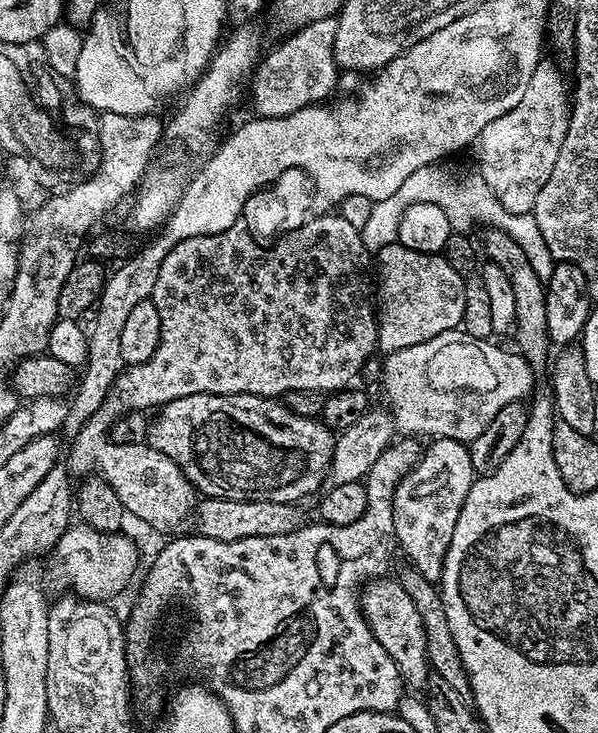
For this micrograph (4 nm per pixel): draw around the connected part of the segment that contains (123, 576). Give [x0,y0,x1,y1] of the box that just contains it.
[51,522,140,602]

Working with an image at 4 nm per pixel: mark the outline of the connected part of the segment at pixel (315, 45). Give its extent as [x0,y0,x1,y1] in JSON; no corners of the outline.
[250,18,338,117]

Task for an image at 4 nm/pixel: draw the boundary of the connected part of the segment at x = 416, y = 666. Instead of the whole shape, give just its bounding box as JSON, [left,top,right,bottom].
[360,578,430,690]

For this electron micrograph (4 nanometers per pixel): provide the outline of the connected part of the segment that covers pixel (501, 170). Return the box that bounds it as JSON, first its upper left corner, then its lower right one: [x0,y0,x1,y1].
[478,62,570,216]

